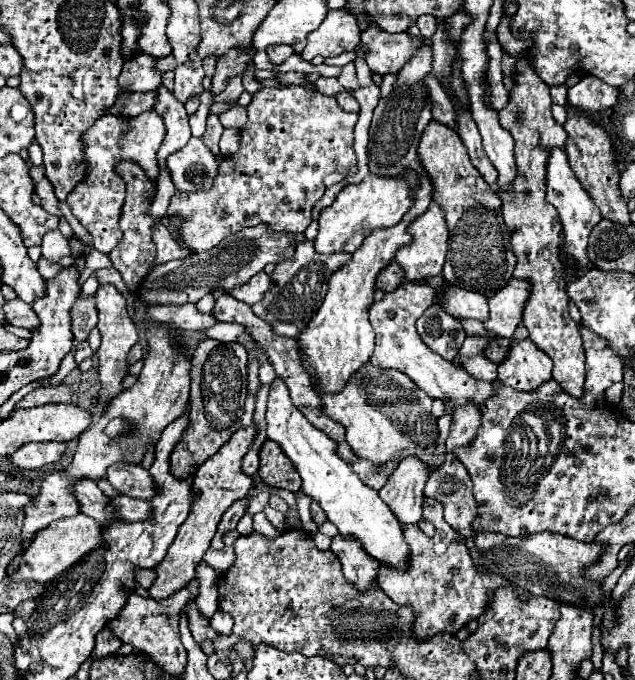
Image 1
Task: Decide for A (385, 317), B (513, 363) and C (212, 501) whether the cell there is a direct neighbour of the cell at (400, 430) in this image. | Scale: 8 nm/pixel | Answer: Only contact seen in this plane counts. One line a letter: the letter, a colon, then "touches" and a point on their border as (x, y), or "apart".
A: touches (416, 384)
B: apart
C: apart

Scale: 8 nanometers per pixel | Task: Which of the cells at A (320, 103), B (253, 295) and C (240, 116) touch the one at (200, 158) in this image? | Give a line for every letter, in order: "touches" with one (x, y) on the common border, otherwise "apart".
A: touches (204, 189)
B: apart
C: apart

